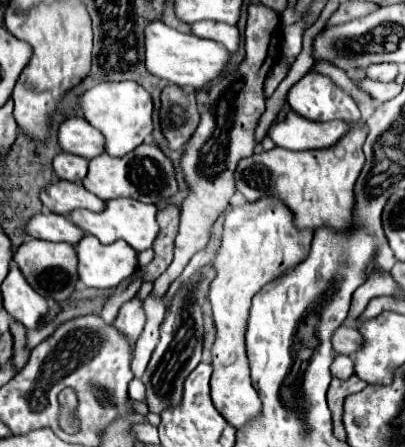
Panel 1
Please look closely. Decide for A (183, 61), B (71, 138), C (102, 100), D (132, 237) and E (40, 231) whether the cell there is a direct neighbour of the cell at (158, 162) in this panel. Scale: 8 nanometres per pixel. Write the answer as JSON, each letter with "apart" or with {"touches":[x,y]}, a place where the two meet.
{"A":"apart","B":{"touches":[97,155]},"C":{"touches":[126,154]},"D":{"touches":[131,198]},"E":"apart"}

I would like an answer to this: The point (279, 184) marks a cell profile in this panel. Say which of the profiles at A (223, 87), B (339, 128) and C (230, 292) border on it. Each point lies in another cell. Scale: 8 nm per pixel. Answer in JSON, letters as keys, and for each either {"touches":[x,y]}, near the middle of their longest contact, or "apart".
{"A":{"touches":[235,171]},"B":{"touches":[314,148]},"C":{"touches":[287,206]}}

